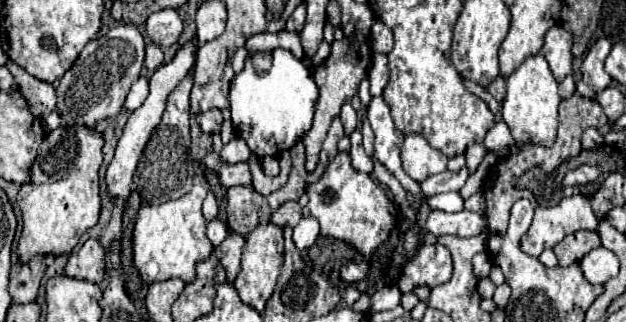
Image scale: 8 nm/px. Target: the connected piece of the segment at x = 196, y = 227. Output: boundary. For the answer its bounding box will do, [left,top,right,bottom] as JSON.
[132,175,212,283]

